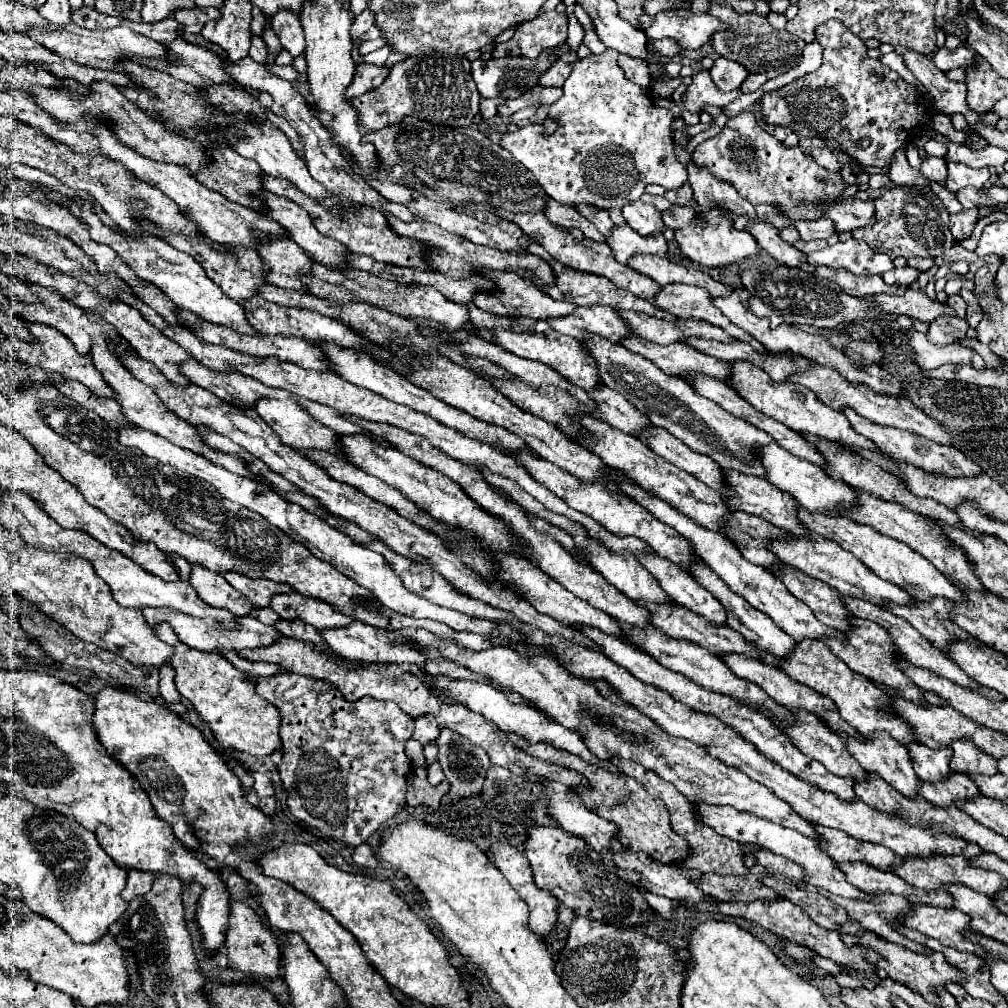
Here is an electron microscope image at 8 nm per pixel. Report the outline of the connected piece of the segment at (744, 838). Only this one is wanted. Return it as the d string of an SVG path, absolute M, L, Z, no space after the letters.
M695 801L695 803L697 803L697 809L701 813L701 819L707 825L711 825L719 835L725 835L725 837L735 839L739 843L755 843L759 847L763 845L765 849L795 861L805 871L805 883L815 885L819 889L825 889L829 893L841 895L841 897L849 897L849 899L871 899L867 893L855 889L853 885L847 885L847 879L843 877L843 873L839 873L839 869L835 869L835 861L831 857L825 857L825 853L819 853L819 843L815 839L809 839L801 833L795 833L793 829L785 829L785 827L775 825L771 821L751 817L749 813L739 813L737 809L731 809L731 807L717 807L717 805L711 805L705 801Z

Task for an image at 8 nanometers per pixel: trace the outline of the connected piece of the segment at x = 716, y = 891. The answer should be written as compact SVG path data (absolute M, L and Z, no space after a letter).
M756 864L747 869L745 875L717 875L703 873L697 881L697 887L717 901L753 901L759 897L779 897L775 891L767 889L760 878L767 870Z

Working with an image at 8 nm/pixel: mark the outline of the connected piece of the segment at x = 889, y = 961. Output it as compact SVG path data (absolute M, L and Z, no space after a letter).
M839 931L839 933L841 933L841 939L843 939L845 945L849 945L849 947L861 945L861 947L867 947L867 949L873 949L875 953L879 953L879 955L881 955L879 967L885 969L889 977L893 977L895 981L901 981L901 983L905 983L907 987L915 989L915 991L921 993L929 1003L933 1003L933 1005L937 1005L937 1007L939 1007L939 997L935 997L935 985L947 983L947 981L959 983L959 973L955 973L955 969L951 969L951 965L947 965L947 959L945 959L943 953L937 953L937 951L933 951L933 953L929 953L929 955L925 955L925 953L915 953L915 951L909 951L909 949L905 949L905 947L901 947L901 945L893 945L893 943L889 943L889 941L883 941L883 939L879 939L875 933L867 933L867 931L861 933L861 935L849 935L849 933L843 933L843 931Z

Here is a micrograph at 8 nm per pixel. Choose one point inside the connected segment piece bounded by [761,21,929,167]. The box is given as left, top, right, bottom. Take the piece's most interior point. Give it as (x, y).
(851, 97)

